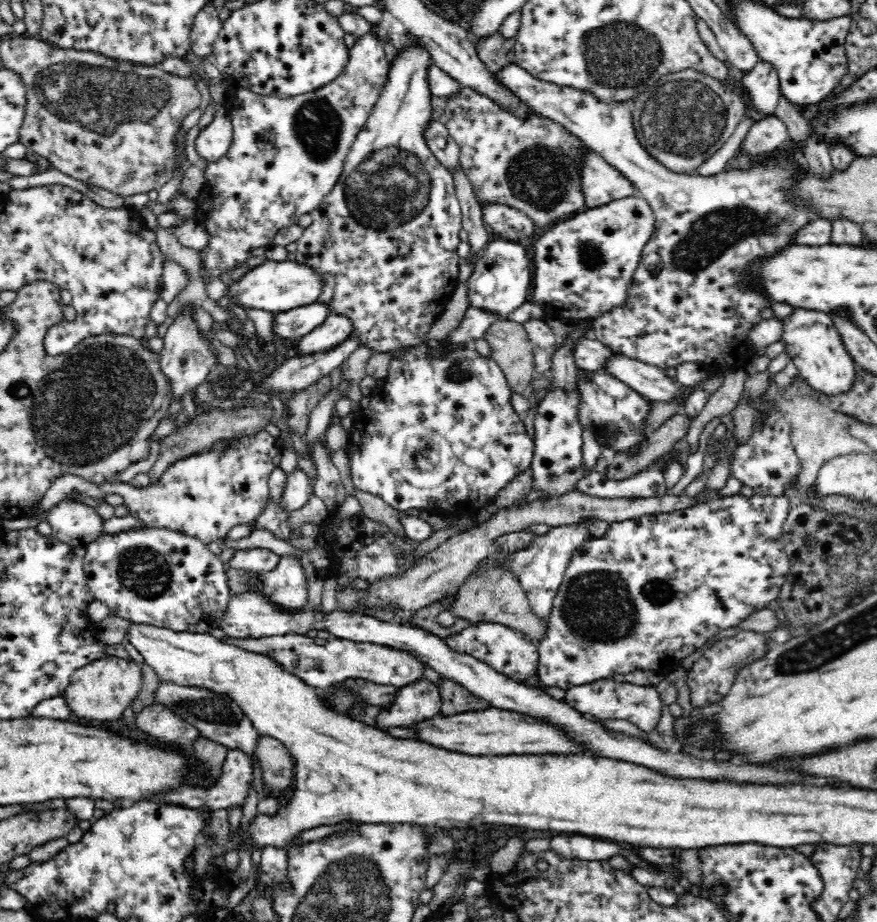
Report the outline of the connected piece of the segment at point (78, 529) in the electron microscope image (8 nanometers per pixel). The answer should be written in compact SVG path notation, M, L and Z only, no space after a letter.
M70 500L53 506L47 514L46 521L51 528L50 536L73 545L74 548L85 548L102 535L104 522L96 513L96 508Z

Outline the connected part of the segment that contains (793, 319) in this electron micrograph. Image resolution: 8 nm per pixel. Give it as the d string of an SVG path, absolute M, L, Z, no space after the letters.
M804 308L794 309L792 314L783 318L784 334L781 342L786 347L794 366L806 384L816 392L826 396L838 396L850 392L854 386L856 365L846 351L842 338L834 327L830 314Z

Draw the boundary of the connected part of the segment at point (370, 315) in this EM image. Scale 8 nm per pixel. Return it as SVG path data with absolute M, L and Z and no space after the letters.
M413 37L412 39L411 45L403 51L398 51L392 60L386 84L366 121L365 128L362 128L362 131L357 134L350 147L350 152L346 155L338 182L325 196L320 206L309 212L313 221L308 227L303 228L302 236L296 241L295 251L295 260L312 267L322 279L322 294L318 297L317 302L328 305L330 314L340 314L352 319L354 329L350 338L355 338L361 346L370 348L374 353L384 352L393 358L402 356L408 348L416 348L429 343L428 332L430 332L430 328L433 328L438 318L442 316L447 302L452 298L455 286L460 283L458 282L458 260L461 256L456 252L456 249L460 244L458 232L463 228L461 206L455 193L452 173L437 160L434 153L426 145L426 139L424 139L424 133L432 122L430 98L433 94L430 92L430 85L428 85L428 66L433 62L428 49L418 39Z

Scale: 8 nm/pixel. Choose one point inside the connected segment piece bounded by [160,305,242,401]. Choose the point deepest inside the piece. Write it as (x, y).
(187, 361)

